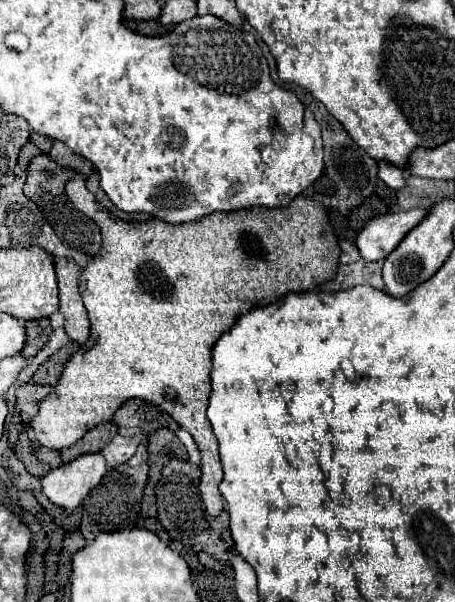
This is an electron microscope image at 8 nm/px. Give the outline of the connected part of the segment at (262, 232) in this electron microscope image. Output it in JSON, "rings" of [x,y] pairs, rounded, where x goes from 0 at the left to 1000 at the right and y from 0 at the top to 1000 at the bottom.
{"rings":[[[182,291],[152,297],[143,321],[178,354],[196,357],[218,374],[226,407],[218,424],[209,424],[174,457],[174,483],[200,530],[196,566],[156,590],[138,610],[130,636],[116,643],[116,653],[86,673],[86,686],[64,703],[73,723],[95,743],[134,749],[165,739],[209,706],[240,699],[266,669],[297,659],[332,666],[424,723],[442,749],[437,816],[455,852],[477,859],[490,849],[490,826],[481,819],[490,782],[477,729],[451,693],[464,653],[464,576],[481,556],[512,540],[521,523],[543,520],[560,507],[600,503],[635,483],[675,483],[714,470],[719,460],[736,460],[745,407],[719,347],[670,324],[653,324],[626,344],[473,350],[420,370],[380,374],[354,364],[279,370],[248,364],[209,334],[204,321],[187,311]]]}

